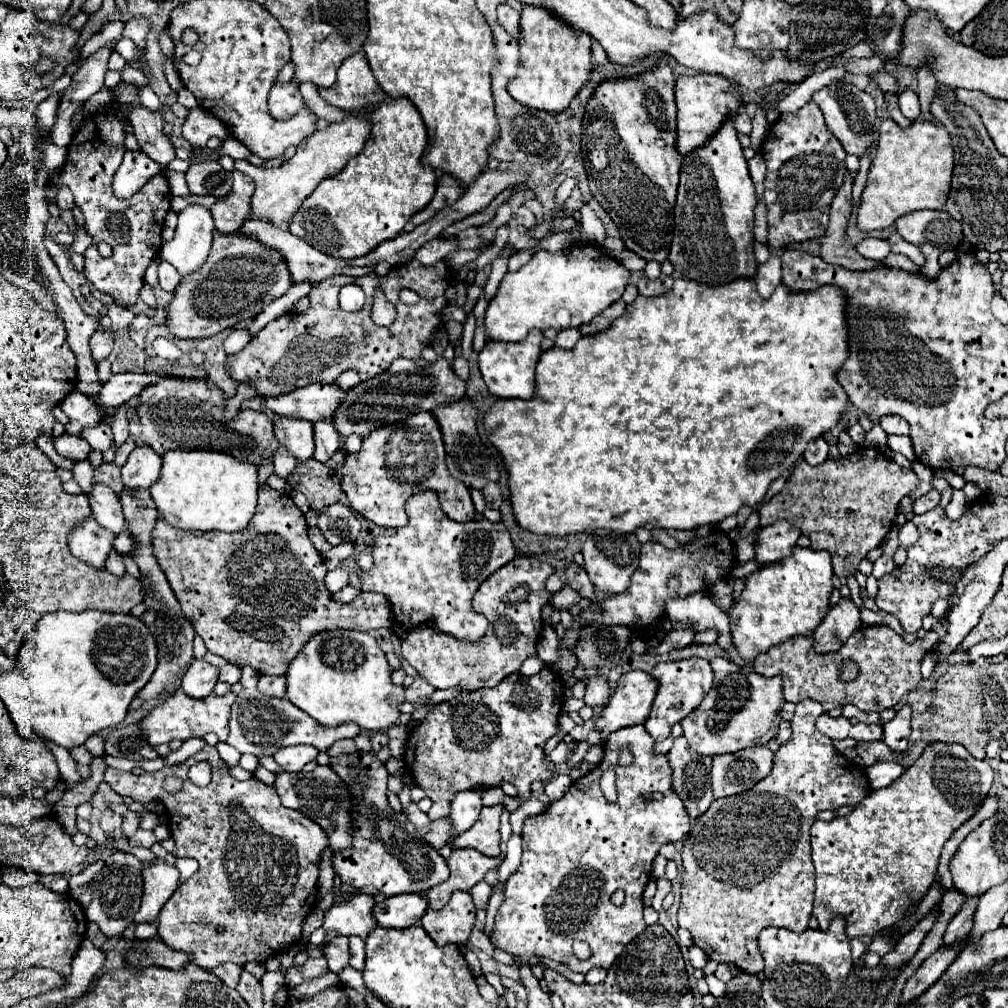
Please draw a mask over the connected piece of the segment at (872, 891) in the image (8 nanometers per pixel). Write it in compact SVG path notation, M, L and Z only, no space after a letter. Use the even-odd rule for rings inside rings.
M931 742L917 762L901 774L901 778L887 788L871 790L871 794L857 804L849 816L833 818L831 822L815 820L811 826L811 854L817 876L813 914L819 920L819 928L827 930L831 920L841 914L847 918L847 936L857 938L873 936L899 922L903 918L901 914L925 896L937 876L943 844L979 810L991 784L993 768L985 760L973 758L961 744Z

